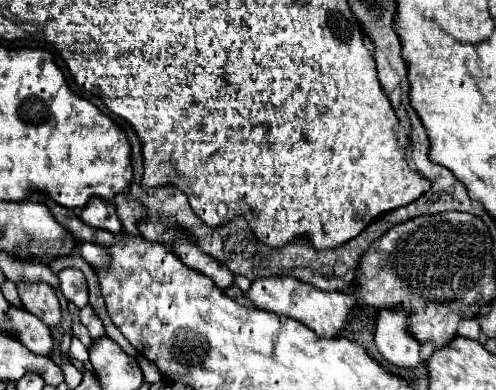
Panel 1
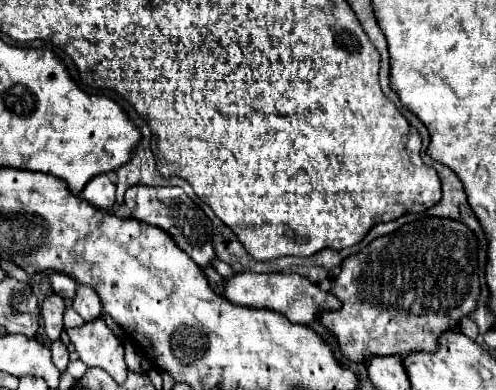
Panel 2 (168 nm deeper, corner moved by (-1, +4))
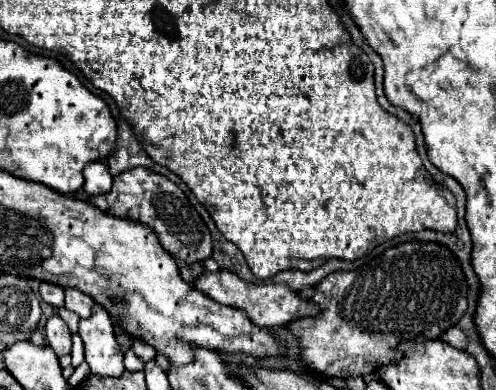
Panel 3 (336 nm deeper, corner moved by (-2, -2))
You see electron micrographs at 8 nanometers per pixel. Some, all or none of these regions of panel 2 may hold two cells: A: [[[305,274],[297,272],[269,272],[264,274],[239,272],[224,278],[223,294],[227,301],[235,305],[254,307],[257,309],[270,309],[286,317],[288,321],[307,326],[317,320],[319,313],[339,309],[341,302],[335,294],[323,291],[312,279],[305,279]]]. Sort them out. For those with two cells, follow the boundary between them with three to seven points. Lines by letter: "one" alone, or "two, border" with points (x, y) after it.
A: one

